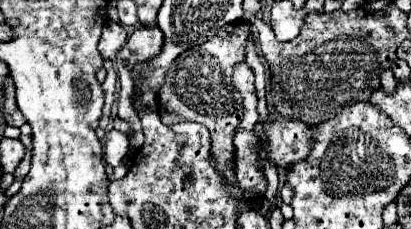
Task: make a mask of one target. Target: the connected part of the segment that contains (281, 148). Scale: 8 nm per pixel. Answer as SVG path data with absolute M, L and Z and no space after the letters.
M277 115L275 121L269 119L265 125L257 123L255 133L257 137L261 137L263 133L269 137L267 155L275 165L283 165L285 169L305 159L313 147L311 127L301 121L285 119L281 115Z

